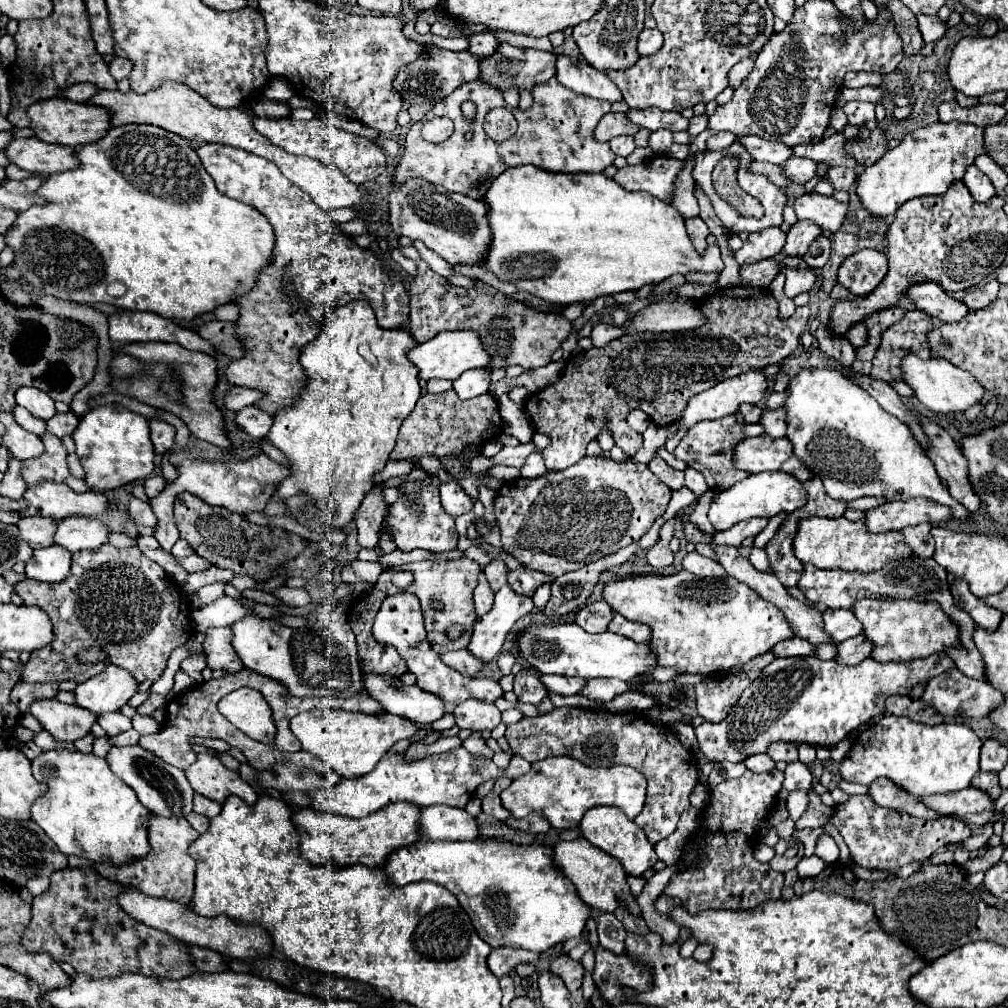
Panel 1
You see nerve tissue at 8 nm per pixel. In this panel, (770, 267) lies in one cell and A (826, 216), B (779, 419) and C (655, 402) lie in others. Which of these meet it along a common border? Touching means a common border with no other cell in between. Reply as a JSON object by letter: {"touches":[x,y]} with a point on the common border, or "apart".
{"A":"apart","B":"apart","C":{"touches":[753,286]}}

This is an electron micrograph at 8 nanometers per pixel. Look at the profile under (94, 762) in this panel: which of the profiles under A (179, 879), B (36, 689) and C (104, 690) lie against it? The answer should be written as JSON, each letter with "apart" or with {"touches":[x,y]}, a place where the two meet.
{"A":{"touches":[132,858]},"B":"apart","C":"apart"}

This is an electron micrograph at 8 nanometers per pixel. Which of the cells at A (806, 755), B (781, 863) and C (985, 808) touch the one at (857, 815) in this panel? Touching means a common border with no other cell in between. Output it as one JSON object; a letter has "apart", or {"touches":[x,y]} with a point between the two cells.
{"A":"apart","B":"apart","C":{"touches":[957,817]}}

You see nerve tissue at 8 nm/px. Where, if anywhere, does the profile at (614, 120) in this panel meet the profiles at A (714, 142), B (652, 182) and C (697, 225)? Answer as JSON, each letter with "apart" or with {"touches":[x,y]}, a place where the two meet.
{"A":"apart","B":"apart","C":"apart"}

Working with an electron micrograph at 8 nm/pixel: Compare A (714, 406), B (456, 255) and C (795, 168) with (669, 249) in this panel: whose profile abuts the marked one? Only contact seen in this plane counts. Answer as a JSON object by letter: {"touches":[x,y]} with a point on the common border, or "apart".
{"A":"apart","B":{"touches":[489,230]},"C":"apart"}

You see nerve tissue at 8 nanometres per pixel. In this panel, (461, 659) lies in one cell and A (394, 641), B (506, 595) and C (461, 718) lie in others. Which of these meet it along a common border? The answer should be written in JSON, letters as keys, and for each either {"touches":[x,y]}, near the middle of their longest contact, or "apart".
{"A":{"touches":[455,669]},"B":{"touches":[476,657]},"C":"apart"}

